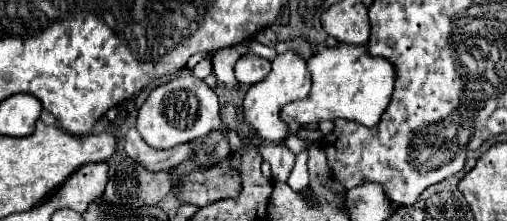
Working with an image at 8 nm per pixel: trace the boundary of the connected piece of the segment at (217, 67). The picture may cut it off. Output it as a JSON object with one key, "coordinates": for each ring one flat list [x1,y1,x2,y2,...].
{"coordinates":[[230,47,230,49,220,49,220,51,216,51,214,57,212,57,212,65,214,65,214,73,216,73,218,81,222,81,222,83,224,83,226,87,230,87,230,89,234,89,234,87,238,85,238,81,236,81,236,77,234,77,234,71,232,71,234,63,238,61,238,57,240,57,240,53,238,53,234,47]]}

